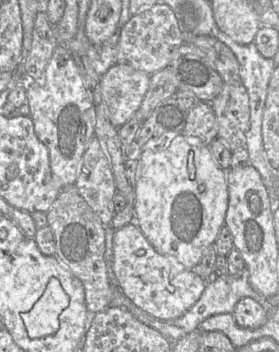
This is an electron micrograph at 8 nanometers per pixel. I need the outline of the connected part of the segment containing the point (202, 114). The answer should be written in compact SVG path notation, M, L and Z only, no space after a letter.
M200 101L189 110L181 134L189 144L195 146L208 146L218 137L216 116L209 102Z

